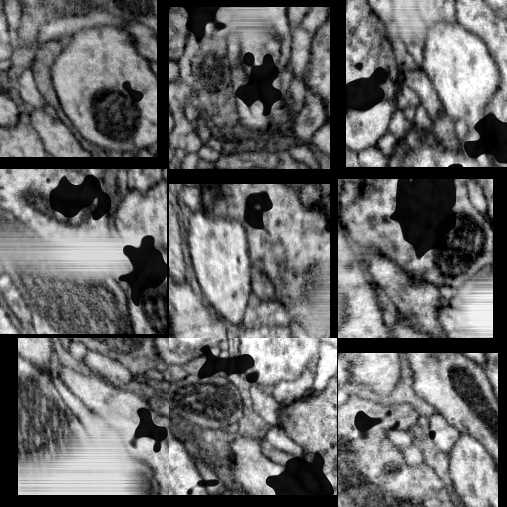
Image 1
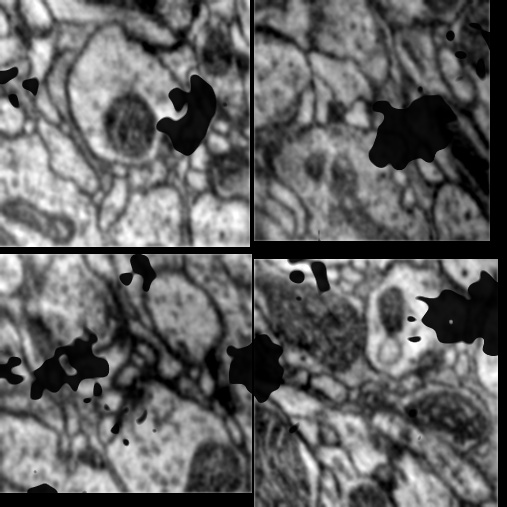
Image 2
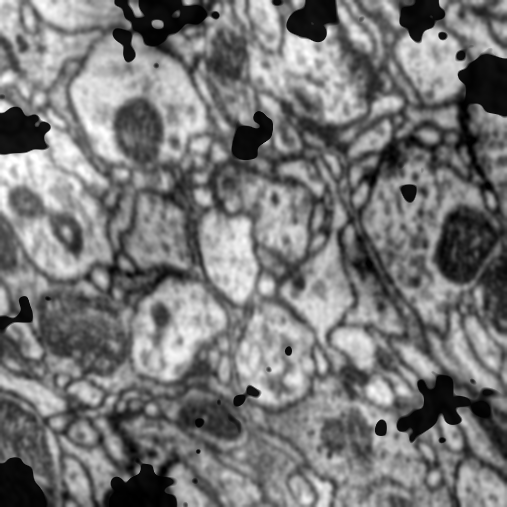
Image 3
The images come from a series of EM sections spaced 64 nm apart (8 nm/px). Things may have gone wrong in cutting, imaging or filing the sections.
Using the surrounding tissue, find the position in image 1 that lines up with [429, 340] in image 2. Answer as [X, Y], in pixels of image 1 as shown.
[194, 338]

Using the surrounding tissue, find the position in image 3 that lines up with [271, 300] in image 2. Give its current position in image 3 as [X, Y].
[37, 306]

